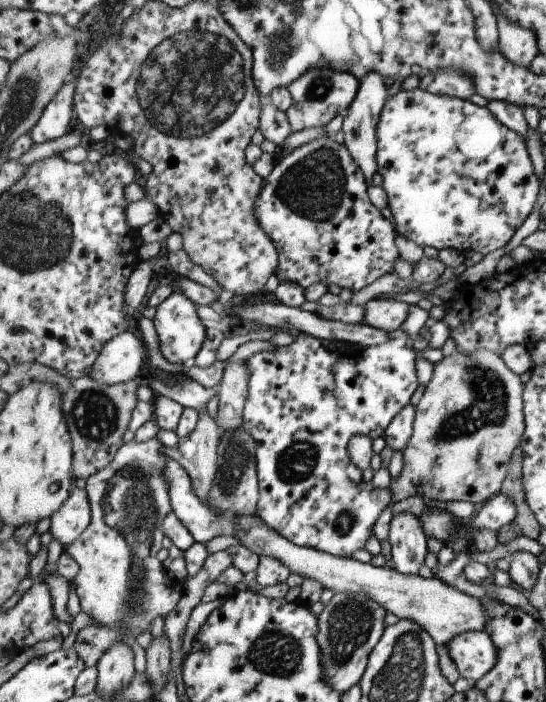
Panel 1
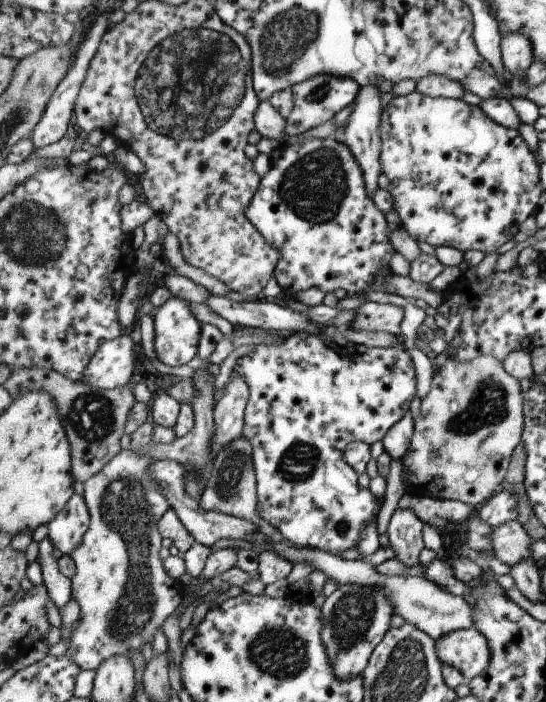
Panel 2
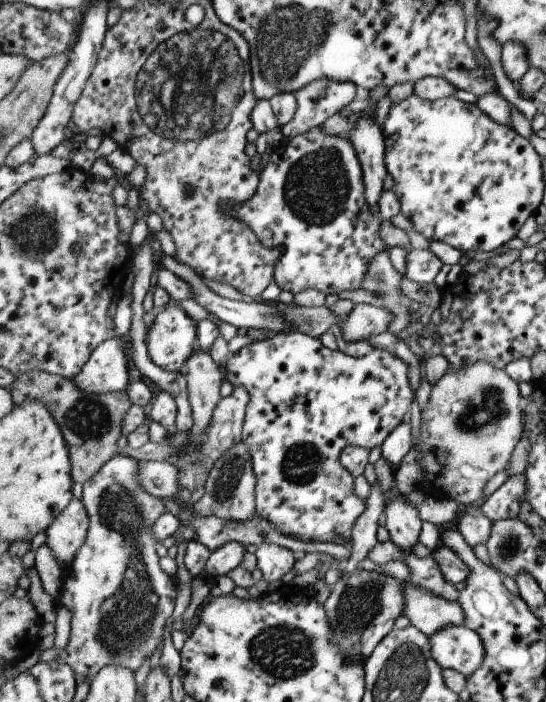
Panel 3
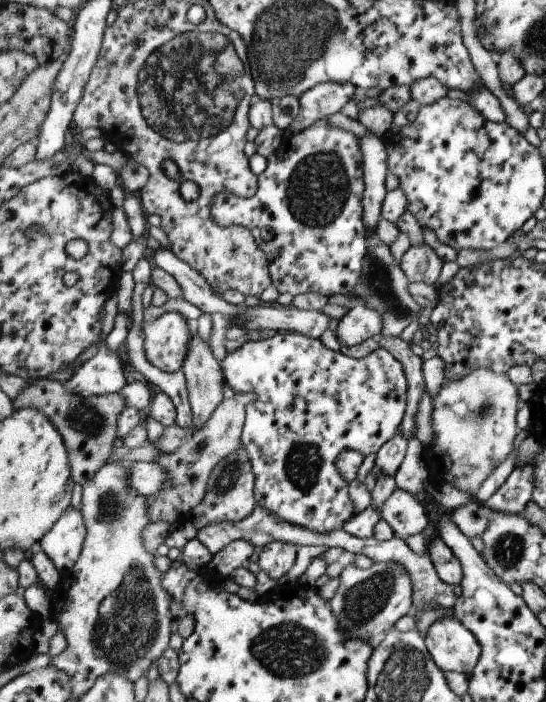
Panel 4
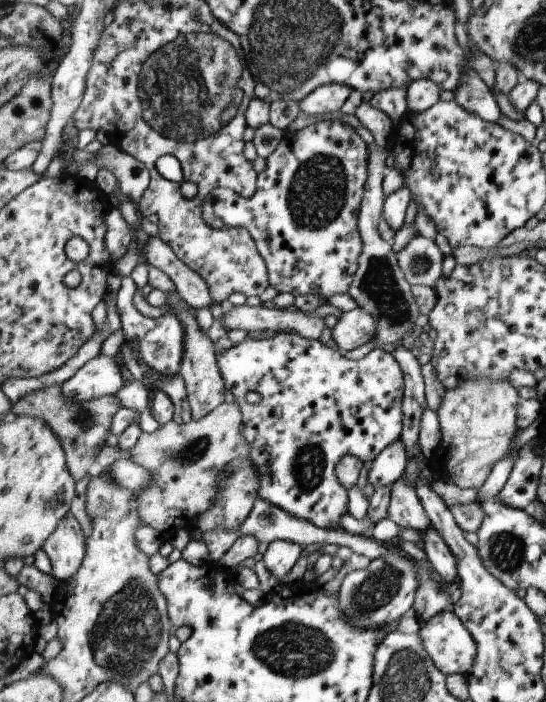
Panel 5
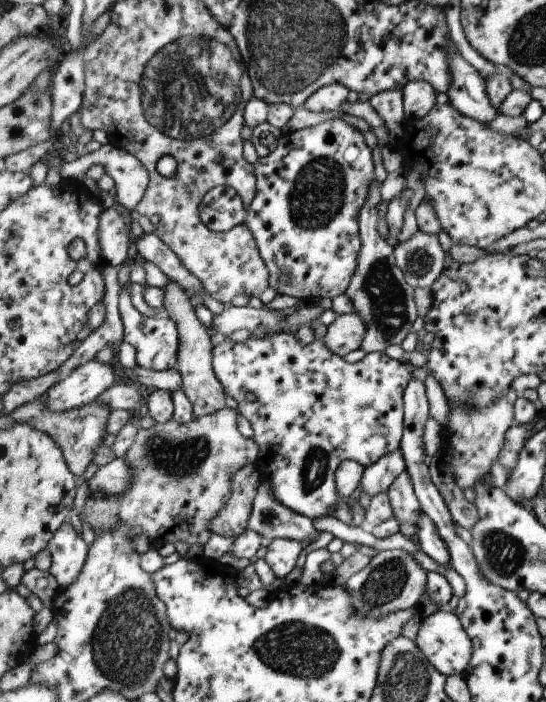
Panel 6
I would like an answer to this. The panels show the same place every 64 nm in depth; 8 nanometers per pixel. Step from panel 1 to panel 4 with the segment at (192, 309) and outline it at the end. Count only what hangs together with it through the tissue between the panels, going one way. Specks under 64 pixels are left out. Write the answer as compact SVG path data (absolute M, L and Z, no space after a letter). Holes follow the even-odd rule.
M170 312L143 324L144 347L149 362L170 374L182 369L194 328L187 320L184 314Z

